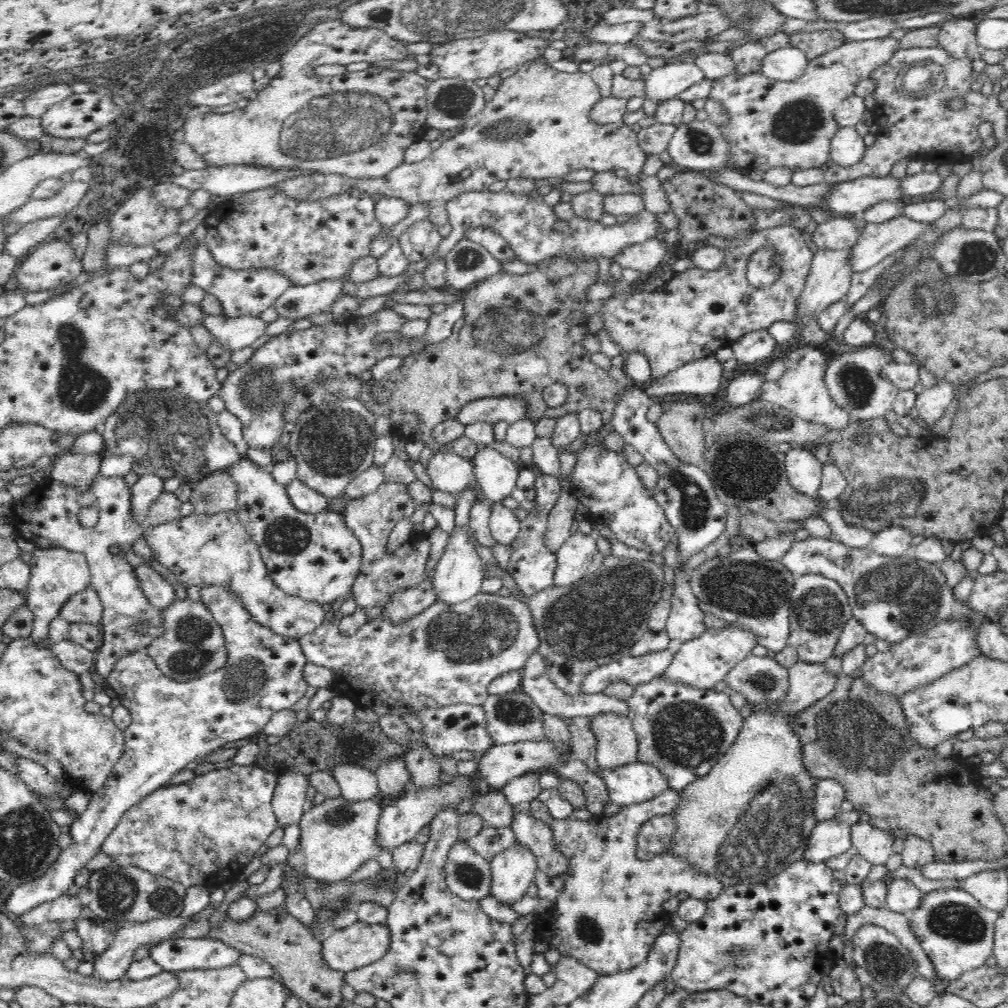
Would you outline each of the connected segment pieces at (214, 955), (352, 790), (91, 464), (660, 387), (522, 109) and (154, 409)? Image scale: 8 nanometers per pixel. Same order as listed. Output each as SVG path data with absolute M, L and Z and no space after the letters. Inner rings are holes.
M202 938L164 939L150 950L150 958L164 971L218 970L237 964L241 952L221 940Z
M340 762L334 768L333 776L341 789L341 796L346 801L374 800L379 791L375 772L358 764Z
M64 451L51 457L50 478L68 486L75 486L80 493L85 493L94 478L100 474L100 462L103 457L98 455L76 455Z
M710 355L683 364L681 368L672 370L664 378L656 379L646 388L646 394L666 396L666 394L714 394L720 384L724 368L722 363Z
M539 57L519 65L516 73L502 80L492 99L485 104L484 110L469 118L459 133L445 140L439 148L433 150L429 157L422 161L415 163L404 161L380 178L352 180L346 175L314 173L284 179L275 184L275 187L282 194L302 201L330 198L330 196L355 189L360 192L380 193L385 197L399 198L410 205L415 205L435 200L448 202L462 193L488 191L493 182L507 181L509 178L562 179L568 172L580 170L580 168L590 168L596 173L624 168L629 174L634 175L634 178L639 176L637 183L642 191L645 209L656 215L656 219L668 231L678 231L678 218L672 211L660 179L656 177L656 174L641 176L641 170L647 158L637 141L637 130L623 121L600 125L590 119L590 110L596 106L600 98L601 92L591 73L584 74L579 70L572 73L561 72L549 66L546 59Z
M140 390L140 392L132 393L128 395L124 402L119 406L118 410L114 411L104 422L104 425L101 427L103 437L105 438L105 444L107 444L107 451L109 454L122 456L129 455L133 457L133 465L131 470L134 471L138 476L155 474L156 476L165 478L176 478L179 477L182 482L193 483L202 480L204 477L211 475L216 471L226 471L229 466L232 466L234 463L237 463L240 460L240 457L244 455L240 454L235 447L235 444L232 444L222 432L222 429L219 425L219 418L215 412L212 412L212 409L207 405L207 403L199 403L198 401L192 399L188 395L185 395L179 390Z

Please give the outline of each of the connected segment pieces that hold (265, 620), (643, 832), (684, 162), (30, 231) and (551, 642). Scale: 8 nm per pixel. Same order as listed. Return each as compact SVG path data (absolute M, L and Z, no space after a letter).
M224 511L214 515L196 514L174 520L159 526L145 526L143 537L153 552L153 558L158 560L164 568L173 572L180 583L186 587L196 585L200 588L210 585L224 586L230 593L238 595L244 603L244 607L256 619L256 622L270 627L276 634L290 636L299 639L305 634L316 630L324 621L325 612L322 605L317 602L308 602L300 597L293 597L286 594L270 577L268 569L264 564L258 545L246 532L239 522L236 511Z
M663 814L649 818L637 830L638 849L648 853L648 859L670 852L668 846L676 830L676 821L673 815Z
M694 119L677 127L667 151L672 157L674 166L681 166L690 171L708 172L726 167L730 147L728 141L722 137L718 126L709 122L709 119L703 121Z
M66 214L36 219L22 225L16 234L7 238L4 252L21 261L43 240L46 240L46 236L54 235L62 220L66 220Z
M609 554L596 572L584 576L571 586L552 585L528 596L527 605L540 641L537 651L546 661L550 680L568 695L584 696L581 692L582 679L591 670L631 654L631 647L649 629L649 612L662 599L661 594L668 581L668 570L654 561L618 558Z

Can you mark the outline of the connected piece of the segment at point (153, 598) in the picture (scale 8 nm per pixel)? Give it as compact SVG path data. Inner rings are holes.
M148 565L134 567L140 586L144 589L144 596L148 602L158 610L164 610L174 599L174 587L167 582L154 568Z

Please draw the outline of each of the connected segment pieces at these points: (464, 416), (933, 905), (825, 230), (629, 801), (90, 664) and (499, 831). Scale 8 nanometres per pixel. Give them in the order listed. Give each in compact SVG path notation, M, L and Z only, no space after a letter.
M521 396L479 398L467 402L457 414L458 421L463 425L475 422L494 424L499 420L512 424L524 418L527 418L527 404Z
M938 888L926 893L908 915L912 932L930 957L940 979L953 981L968 970L984 965L993 954L995 922L1000 913L988 910L962 888Z
M849 216L832 217L820 223L812 234L812 241L819 249L846 250L859 240L858 228Z
M639 761L616 770L599 770L597 774L606 783L610 801L621 808L652 800L670 789L668 779L658 767Z
M69 638L52 643L50 649L66 670L78 676L82 672L93 671L96 652L72 642Z
M484 827L468 842L479 856L488 861L500 852L518 846L514 831L510 827Z

